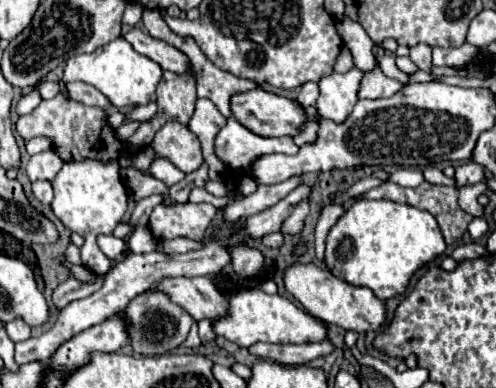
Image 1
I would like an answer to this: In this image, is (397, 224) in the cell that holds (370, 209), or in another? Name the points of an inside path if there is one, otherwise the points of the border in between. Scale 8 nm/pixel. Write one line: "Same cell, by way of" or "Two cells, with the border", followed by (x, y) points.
Same cell, by way of (383, 218)

